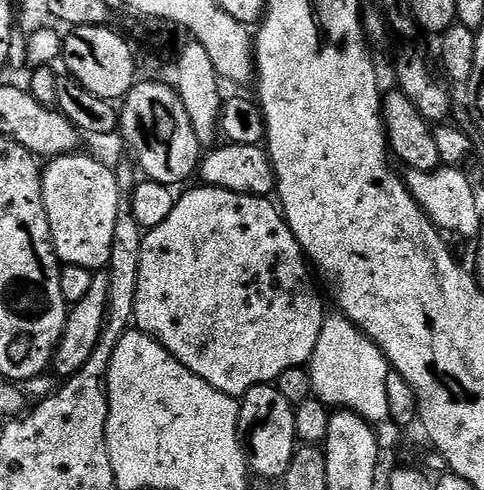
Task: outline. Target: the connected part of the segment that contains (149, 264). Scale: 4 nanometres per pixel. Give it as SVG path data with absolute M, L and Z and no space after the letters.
M201 185L199 189L192 190L189 194L181 193L174 204L174 212L170 212L170 216L166 216L166 220L162 220L158 228L147 231L144 235L142 260L138 264L134 322L151 338L158 339L183 366L194 372L194 376L206 380L211 386L218 388L218 392L239 399L250 388L275 383L276 378L282 376L282 372L286 372L286 368L307 367L311 363L314 344L318 344L318 332L322 332L326 309L324 310L319 296L316 295L316 286L312 283L313 275L310 273L304 251L300 249L294 232L289 228L288 221L285 220L275 201L255 198L252 194L230 192L217 186Z

